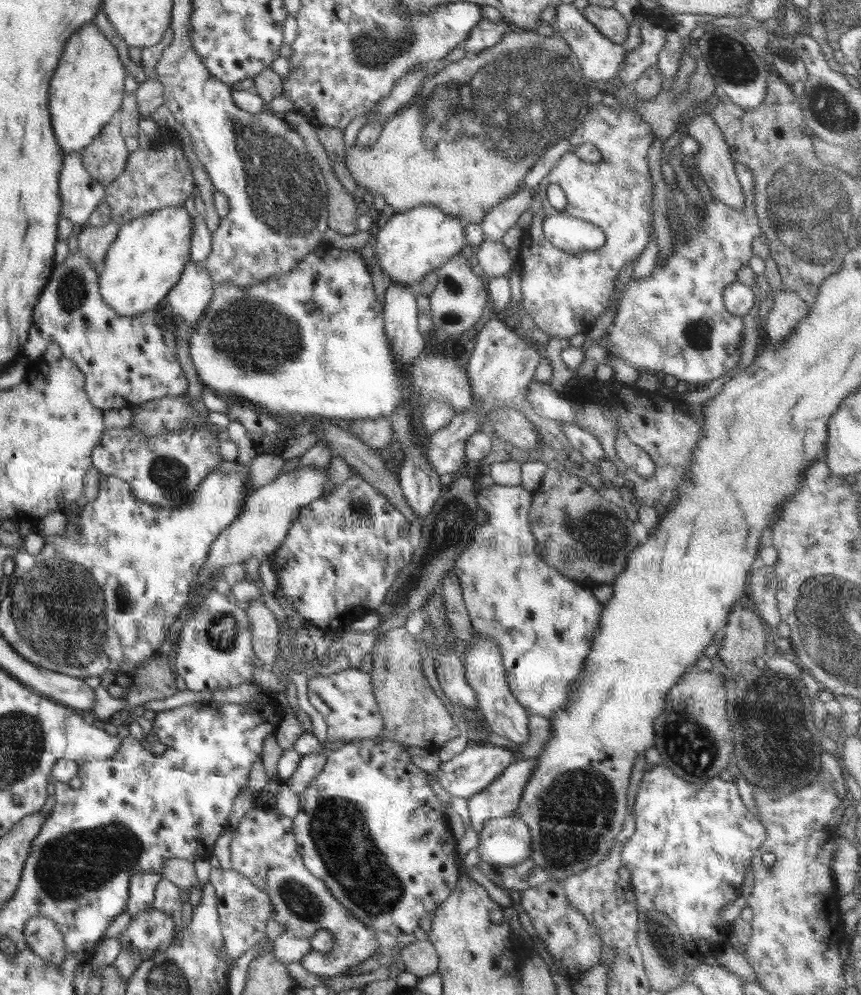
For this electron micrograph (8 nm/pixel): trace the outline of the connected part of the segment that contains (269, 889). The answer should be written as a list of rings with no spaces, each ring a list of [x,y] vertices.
[[[276,808],[250,809],[240,820],[230,845],[232,870],[244,875],[264,891],[272,903],[272,920],[290,933],[310,939],[317,930],[326,929],[335,940],[334,950],[323,953],[311,950],[299,962],[310,974],[325,979],[342,975],[371,956],[380,946],[374,930],[352,916],[328,890],[324,881],[312,875],[300,859],[293,833],[293,819]]]

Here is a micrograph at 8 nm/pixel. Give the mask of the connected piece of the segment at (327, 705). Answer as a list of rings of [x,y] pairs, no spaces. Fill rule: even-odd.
[[[350,667],[329,676],[319,674],[308,681],[309,701],[325,719],[328,741],[353,741],[382,736],[384,721],[379,713],[370,675]]]

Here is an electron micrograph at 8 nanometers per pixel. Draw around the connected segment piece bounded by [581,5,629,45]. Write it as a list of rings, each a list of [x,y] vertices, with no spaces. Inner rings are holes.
[[[589,5],[581,14],[608,40],[623,44],[628,36],[628,22],[614,7],[605,8]]]

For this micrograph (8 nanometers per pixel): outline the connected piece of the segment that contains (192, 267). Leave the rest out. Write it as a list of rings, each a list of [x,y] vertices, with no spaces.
[[[190,260],[183,268],[180,280],[166,295],[166,300],[171,306],[171,313],[182,317],[193,330],[210,304],[214,289],[220,287],[204,266]]]

